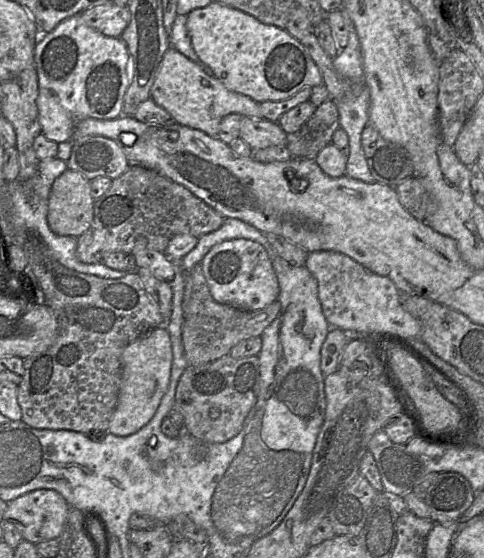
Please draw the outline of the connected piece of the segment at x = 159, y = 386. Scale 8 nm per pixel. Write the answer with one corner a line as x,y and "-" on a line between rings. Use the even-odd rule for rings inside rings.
164,326
152,329
125,347
122,353
118,402
108,427
110,433
128,436
152,419
168,389
172,360
170,334

